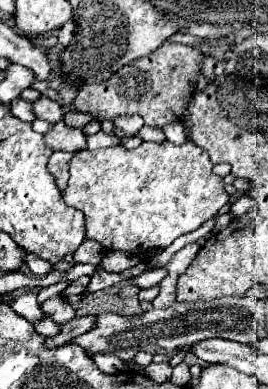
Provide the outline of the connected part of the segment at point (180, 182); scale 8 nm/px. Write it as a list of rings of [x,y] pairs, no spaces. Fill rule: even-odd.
[[[185,141],[183,145],[173,143],[141,143],[135,149],[125,149],[123,145],[105,147],[105,149],[83,149],[75,151],[69,161],[69,185],[63,191],[63,199],[67,205],[85,211],[85,229],[87,237],[97,241],[107,251],[127,251],[145,255],[155,247],[167,247],[177,237],[195,231],[207,219],[211,219],[227,201],[229,195],[223,189],[223,179],[213,173],[213,163],[209,153],[195,145],[193,141]]]

